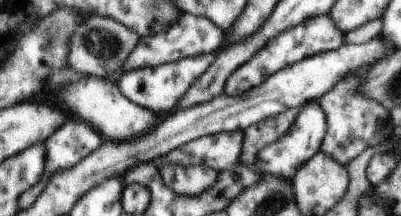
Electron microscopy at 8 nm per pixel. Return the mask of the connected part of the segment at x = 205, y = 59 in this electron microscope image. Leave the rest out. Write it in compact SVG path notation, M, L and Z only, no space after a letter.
M217 53L203 54L160 66L129 70L119 77L116 85L132 103L155 113L172 113L178 109L179 103L186 97L187 92L211 68L216 59Z

